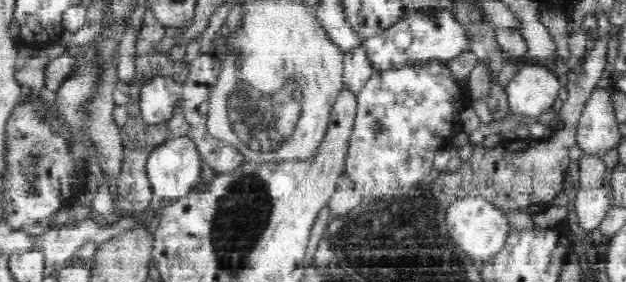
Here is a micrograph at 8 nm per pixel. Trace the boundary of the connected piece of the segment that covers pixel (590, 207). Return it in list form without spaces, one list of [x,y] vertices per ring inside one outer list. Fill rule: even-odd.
[[[608,189],[590,190],[587,193],[578,193],[575,197],[575,209],[578,216],[578,225],[584,238],[590,235],[594,229],[598,229],[605,213],[610,209]]]

